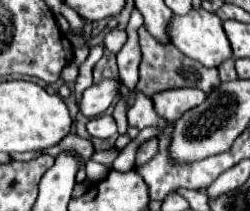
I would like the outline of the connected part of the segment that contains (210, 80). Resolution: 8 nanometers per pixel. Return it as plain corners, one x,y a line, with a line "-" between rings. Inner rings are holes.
142,25
138,29
138,41
140,41
140,51
142,51
142,61
140,61
140,79
136,83
138,93
158,93
164,89
178,89
178,87
196,87
208,93
208,89
214,89
220,85
218,69
210,69
200,65
198,61
182,55
172,43
160,43
156,37
148,33
148,29

